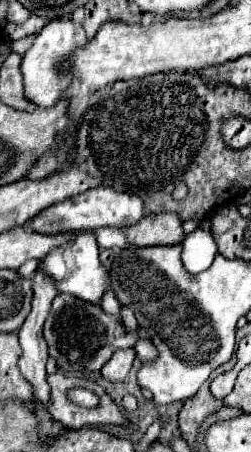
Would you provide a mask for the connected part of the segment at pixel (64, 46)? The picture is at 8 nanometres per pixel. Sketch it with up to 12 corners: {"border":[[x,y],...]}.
{"border":[[50,21],[22,57],[24,93],[52,107],[70,77],[54,63],[86,43],[80,23]]}

